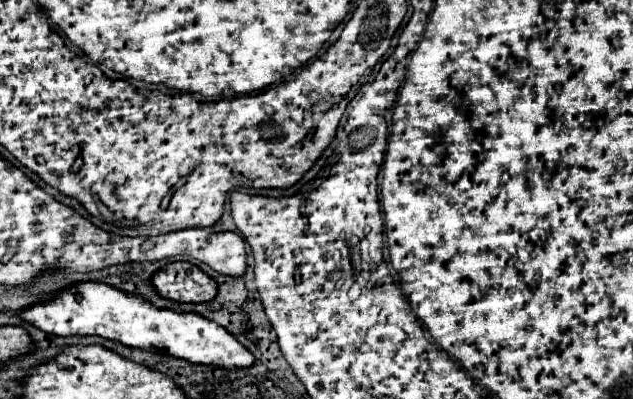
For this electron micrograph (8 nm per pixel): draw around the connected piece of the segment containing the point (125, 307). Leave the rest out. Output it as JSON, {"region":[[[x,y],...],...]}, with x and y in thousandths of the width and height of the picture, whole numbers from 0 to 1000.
{"region":[[[125,709],[103,724],[87,749],[49,764],[33,779],[33,794],[58,825],[109,845],[109,840],[156,840],[163,850],[188,855],[201,870],[216,870],[242,885],[264,885],[299,910],[336,915],[349,925],[390,925],[403,910],[403,895],[349,815],[311,789],[280,784],[267,774],[248,774],[226,744],[210,744],[166,709]]]}

